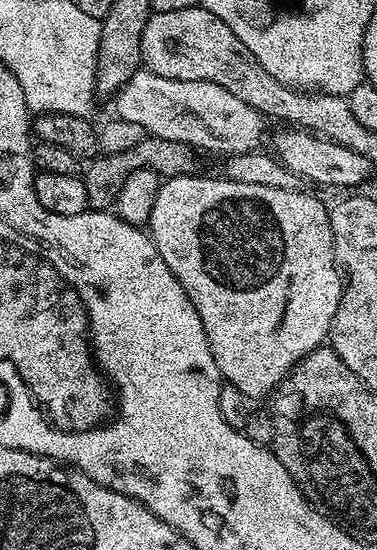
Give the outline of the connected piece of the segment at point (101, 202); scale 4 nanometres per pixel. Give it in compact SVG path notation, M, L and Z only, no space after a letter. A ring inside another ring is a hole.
M147 135L136 147L119 153L102 153L95 156L84 169L84 180L88 191L88 206L94 211L106 211L115 204L120 187L124 187L124 179L132 175L132 171L150 168L159 178L180 177L195 172L198 165L198 157L195 146L187 145L185 141L173 141L172 139L160 139Z

